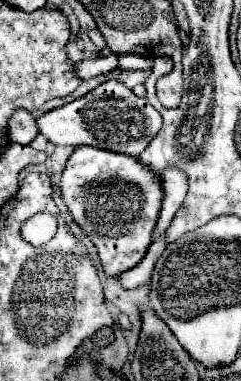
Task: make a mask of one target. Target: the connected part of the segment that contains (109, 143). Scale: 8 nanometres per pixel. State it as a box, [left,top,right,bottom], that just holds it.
[37,79,161,155]

